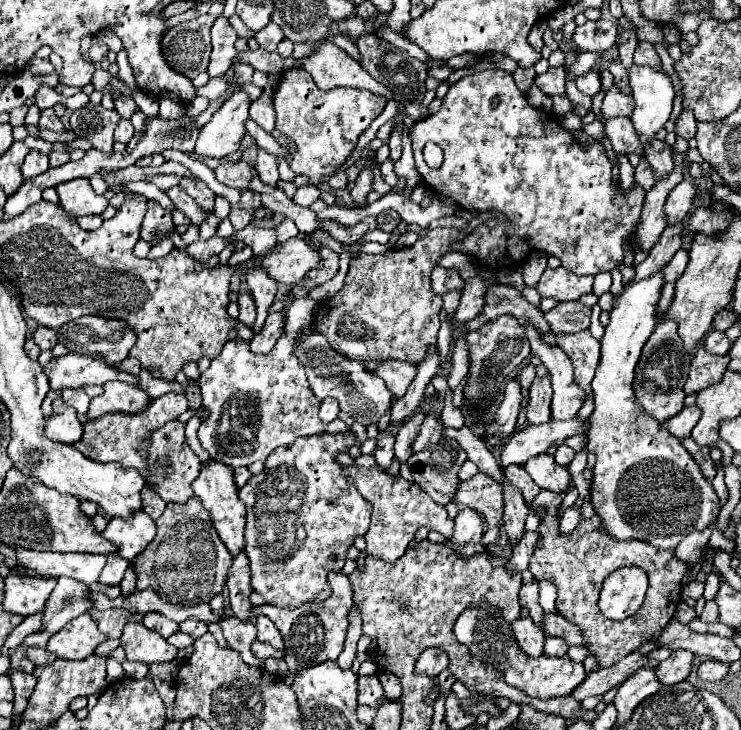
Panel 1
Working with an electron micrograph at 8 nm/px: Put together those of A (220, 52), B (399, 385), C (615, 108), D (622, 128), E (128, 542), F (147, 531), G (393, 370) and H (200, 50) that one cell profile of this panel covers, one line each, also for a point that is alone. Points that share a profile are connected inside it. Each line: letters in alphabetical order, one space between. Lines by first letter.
A
B G
C
D
E F
H

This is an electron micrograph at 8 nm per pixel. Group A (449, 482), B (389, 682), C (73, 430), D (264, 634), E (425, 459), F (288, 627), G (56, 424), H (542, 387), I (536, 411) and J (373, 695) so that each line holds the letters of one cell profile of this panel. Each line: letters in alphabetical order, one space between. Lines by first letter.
A E
B
C G
D
F
H I
J

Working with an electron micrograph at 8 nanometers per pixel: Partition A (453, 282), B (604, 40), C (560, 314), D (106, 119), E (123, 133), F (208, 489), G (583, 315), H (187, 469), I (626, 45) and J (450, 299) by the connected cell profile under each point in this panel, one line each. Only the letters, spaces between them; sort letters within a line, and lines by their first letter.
A
B
C G
D
E
F
H
I
J

